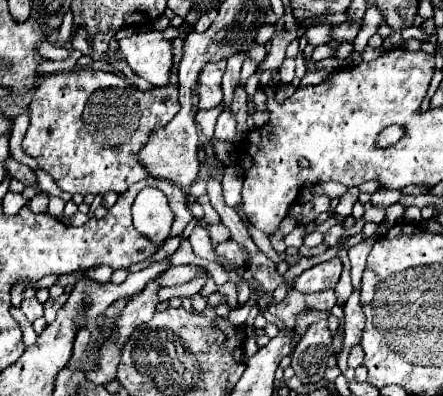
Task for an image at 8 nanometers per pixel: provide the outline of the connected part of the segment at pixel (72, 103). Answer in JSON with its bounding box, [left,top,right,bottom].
[22,36,184,196]

